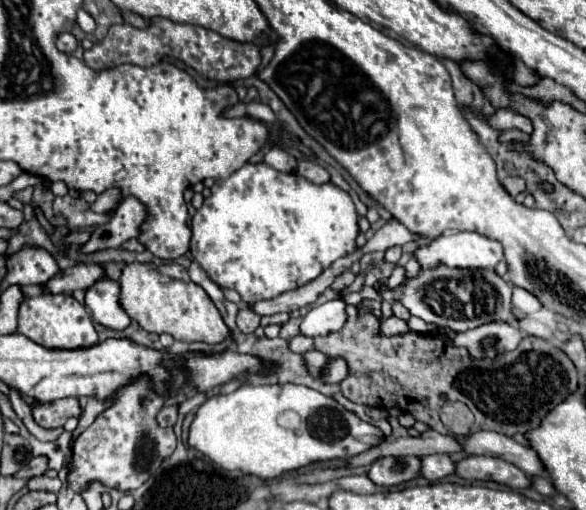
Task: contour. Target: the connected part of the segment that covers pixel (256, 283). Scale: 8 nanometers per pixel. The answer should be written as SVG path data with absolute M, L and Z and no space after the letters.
M247 163L229 179L211 187L211 197L191 221L191 255L223 289L235 289L245 303L273 299L321 275L335 259L351 253L359 235L351 197L333 183L315 185L297 173L281 173L265 163Z

